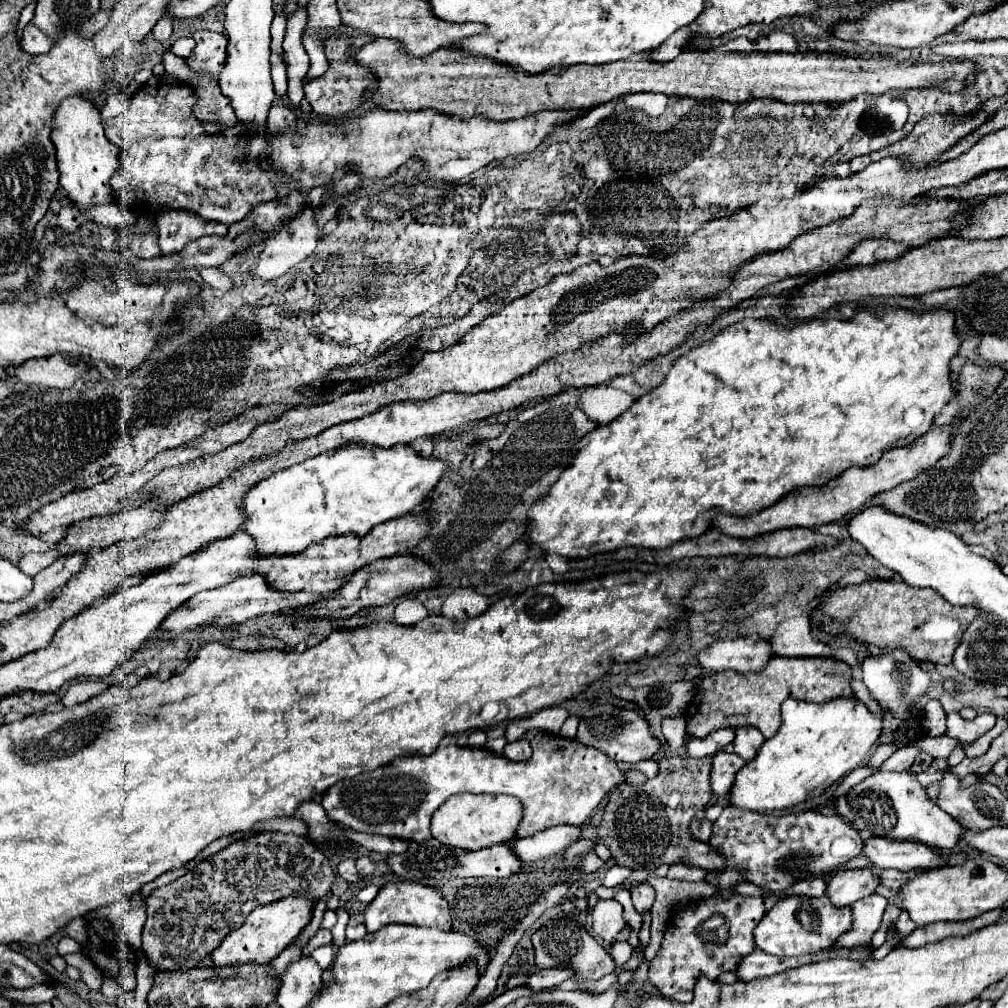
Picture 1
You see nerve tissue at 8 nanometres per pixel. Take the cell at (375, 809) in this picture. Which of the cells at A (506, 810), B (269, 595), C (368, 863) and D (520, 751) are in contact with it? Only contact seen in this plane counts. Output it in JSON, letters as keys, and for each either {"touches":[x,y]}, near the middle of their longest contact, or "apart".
{"A":{"touches":[485,794]},"B":"apart","C":"apart","D":{"touches":[520,760]}}

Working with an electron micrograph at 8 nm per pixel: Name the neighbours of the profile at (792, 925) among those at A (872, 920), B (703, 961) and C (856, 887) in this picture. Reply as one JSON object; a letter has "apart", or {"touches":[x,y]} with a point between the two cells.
{"A":{"touches":[849,929]},"B":{"touches":[756,926]},"C":{"touches":[833,903]}}

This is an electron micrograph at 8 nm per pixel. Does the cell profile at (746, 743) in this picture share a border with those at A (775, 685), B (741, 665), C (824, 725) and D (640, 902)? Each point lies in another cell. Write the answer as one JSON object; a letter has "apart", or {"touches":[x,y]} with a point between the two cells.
{"A":{"touches":[754,727]},"B":"apart","C":{"touches":[756,751]},"D":"apart"}

